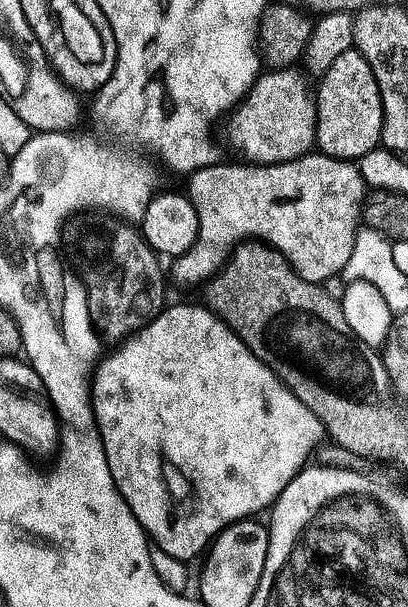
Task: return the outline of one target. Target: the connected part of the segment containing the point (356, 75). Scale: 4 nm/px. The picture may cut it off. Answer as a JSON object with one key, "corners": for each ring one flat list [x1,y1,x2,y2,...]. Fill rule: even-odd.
{"corners":[[347,51,337,57,337,62,339,67,334,67,335,71,327,68,331,73,331,79,325,79,327,91,331,91,331,87,335,87,335,91,343,91,343,99,347,99,347,111,343,111,343,115,335,111,335,123,331,123,331,131,327,131,327,135,331,135,331,139,339,139,339,143,347,147,348,161,359,161,380,146,385,126,383,102,373,71,369,69,365,57,361,57,359,51]]}

